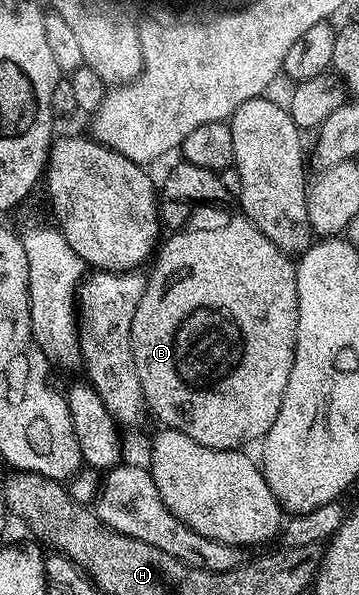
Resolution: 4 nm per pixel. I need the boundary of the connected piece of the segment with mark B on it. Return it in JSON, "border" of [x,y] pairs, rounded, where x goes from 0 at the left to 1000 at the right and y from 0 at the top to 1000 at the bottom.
{"border":[[[660,360],[652,370],[638,370],[630,376],[616,376],[607,383],[549,383],[540,390],[493,390],[471,405],[451,408],[443,417],[443,430],[448,424],[448,439],[426,450],[426,466],[412,466],[404,479],[404,492],[387,508],[387,514],[376,521],[376,534],[365,541],[365,588],[370,590],[370,607],[376,608],[376,629],[387,632],[387,649],[404,664],[404,676],[418,694],[429,692],[451,708],[446,709],[462,719],[485,719],[499,723],[532,736],[549,746],[563,746],[571,753],[621,753],[630,756],[660,756],[671,746],[694,746],[702,739],[724,741],[755,723],[755,716],[766,709],[766,703],[777,696],[777,682],[788,676],[788,662],[799,655],[799,639],[811,635],[811,615],[822,602],[822,575],[827,573],[827,452],[819,439],[797,430],[791,424],[780,424],[766,413],[766,407],[755,407],[696,370],[685,370],[680,361]]]}

